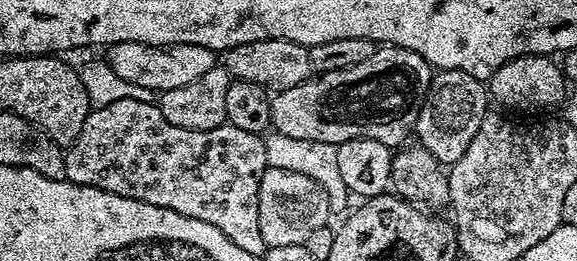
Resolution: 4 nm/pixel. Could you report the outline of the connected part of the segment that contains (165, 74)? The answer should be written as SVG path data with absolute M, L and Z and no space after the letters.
M113 43L106 46L105 60L107 65L125 83L133 83L133 87L141 87L145 91L153 91L158 95L165 91L173 91L173 87L186 87L189 83L197 83L205 71L216 68L216 50L209 47L197 47L193 43L180 45L146 45L145 43Z

